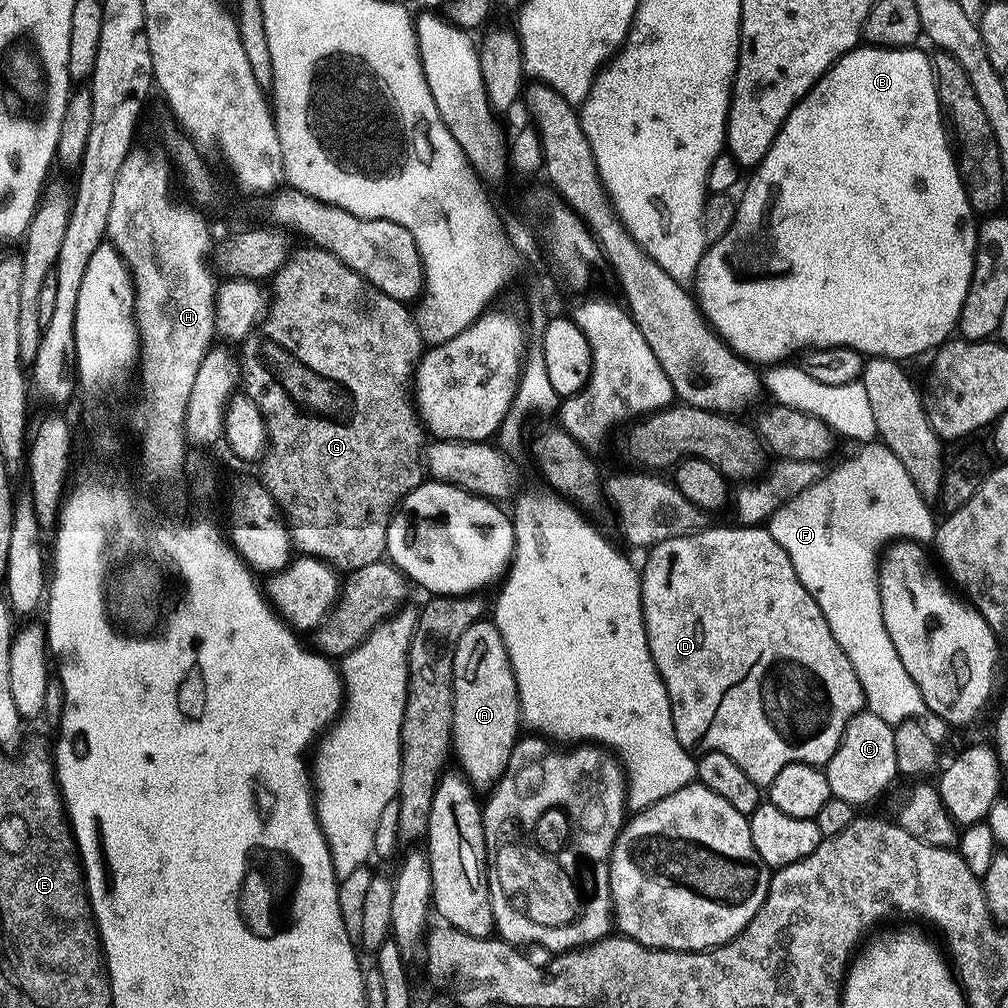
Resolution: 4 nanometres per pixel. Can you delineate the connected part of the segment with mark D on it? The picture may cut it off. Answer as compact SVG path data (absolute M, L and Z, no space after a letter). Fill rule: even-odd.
M709 526L702 532L696 532L692 536L674 538L670 542L662 542L656 548L647 553L648 561L642 564L640 589L642 590L642 602L644 603L644 625L648 635L650 654L660 671L660 677L668 688L670 702L672 703L672 717L674 718L674 730L678 734L678 742L687 752L700 754L705 752L717 752L726 754L746 770L746 775L761 788L771 789L774 778L786 770L791 764L814 764L827 766L830 758L838 754L838 746L846 734L846 726L857 714L865 711L864 687L858 682L858 674L846 658L842 646L838 646L838 638L830 630L818 602L802 586L798 574L794 570L794 562L774 542L771 531L764 526L735 526L736 528L715 528Z

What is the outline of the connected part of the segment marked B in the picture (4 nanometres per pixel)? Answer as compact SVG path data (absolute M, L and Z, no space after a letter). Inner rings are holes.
M860 46L856 51L846 53L790 114L770 154L766 154L759 168L751 173L752 181L748 189L747 184L743 189L744 197L739 197L730 234L726 234L726 238L711 245L704 253L700 269L696 272L694 295L716 335L740 359L747 360L753 366L780 366L791 361L788 360L791 356L796 358L809 350L852 348L868 358L884 356L888 360L909 362L915 356L935 353L953 339L960 323L962 306L966 306L966 294L972 285L978 216L964 187L964 180L960 177L960 165L950 143L940 95L936 92L936 73L932 71L932 60L920 51Z

